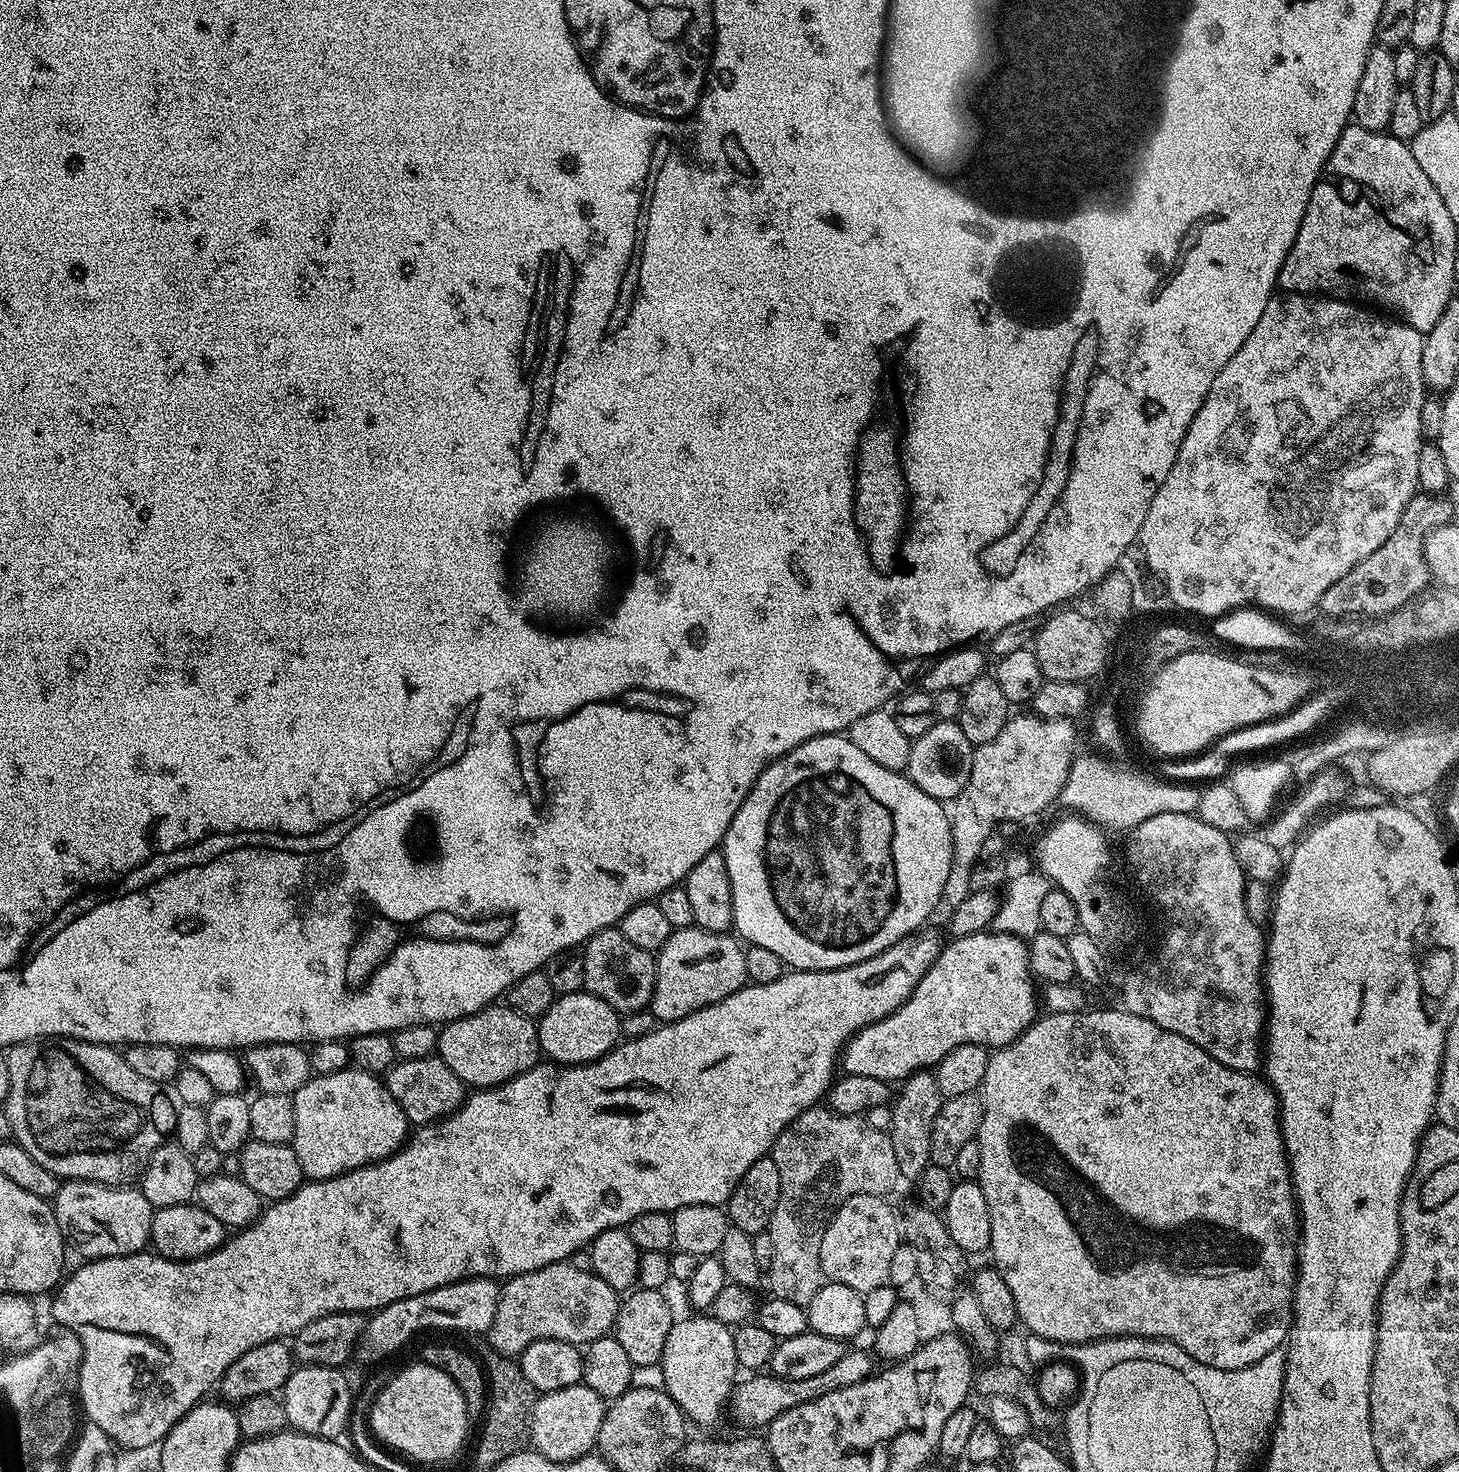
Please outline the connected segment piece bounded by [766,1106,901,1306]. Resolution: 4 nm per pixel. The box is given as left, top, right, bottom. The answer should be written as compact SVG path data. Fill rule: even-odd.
M827 1106L808 1108L797 1120L792 1120L774 1142L770 1153L774 1166L778 1166L778 1206L770 1218L766 1231L774 1242L772 1292L786 1302L807 1306L826 1283L822 1270L822 1234L831 1222L832 1215L852 1196L870 1194L887 1197L888 1191L901 1179L898 1158L894 1158L894 1146L888 1133L874 1130L867 1119L858 1116L839 1116Z

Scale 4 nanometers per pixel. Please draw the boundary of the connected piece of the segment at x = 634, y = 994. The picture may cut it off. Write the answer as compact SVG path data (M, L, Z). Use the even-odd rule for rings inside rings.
M619 927L604 928L592 935L583 945L582 955L586 966L583 991L589 992L591 996L602 998L602 1002L606 1002L617 1014L637 1012L651 1005L656 981L656 956L642 950L642 946L634 946L634 942L629 942L626 934L622 934Z

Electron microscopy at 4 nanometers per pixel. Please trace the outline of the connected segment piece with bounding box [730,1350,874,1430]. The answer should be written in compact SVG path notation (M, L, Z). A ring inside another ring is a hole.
M845 1351L844 1356L838 1358L838 1362L834 1362L834 1366L822 1370L822 1374L814 1374L814 1378L784 1380L781 1376L771 1374L749 1375L752 1377L745 1384L740 1382L735 1385L730 1399L730 1416L732 1412L733 1418L744 1427L744 1430L767 1429L768 1425L774 1422L774 1418L778 1418L778 1414L794 1406L802 1406L802 1402L814 1402L814 1398L822 1398L822 1394L834 1394L834 1390L846 1390L846 1386L854 1386L867 1380L874 1372L874 1356L871 1351L868 1352Z

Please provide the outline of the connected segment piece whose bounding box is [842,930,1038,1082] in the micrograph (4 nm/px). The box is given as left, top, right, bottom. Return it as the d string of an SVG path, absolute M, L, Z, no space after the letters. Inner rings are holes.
M987 930L957 936L949 941L941 947L930 970L926 970L910 998L898 1011L866 1026L844 1045L842 1068L847 1075L866 1074L866 1078L903 1082L912 1073L939 1064L946 1054L950 1054L950 1050L963 1044L982 1044L992 1050L1004 1048L1018 1039L1037 1019L1038 988L1028 965L1028 945L1023 939Z

